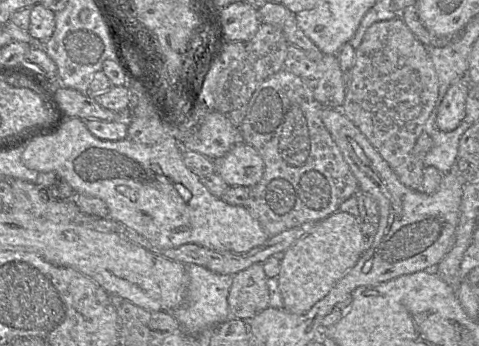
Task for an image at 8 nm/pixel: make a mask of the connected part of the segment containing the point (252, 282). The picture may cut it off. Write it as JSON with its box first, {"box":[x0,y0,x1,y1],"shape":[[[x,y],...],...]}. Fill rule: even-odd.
{"box":[228,263,269,321],"shape":[[[255,263],[232,276],[228,296],[230,316],[248,321],[269,307],[269,291],[263,264]]]}

